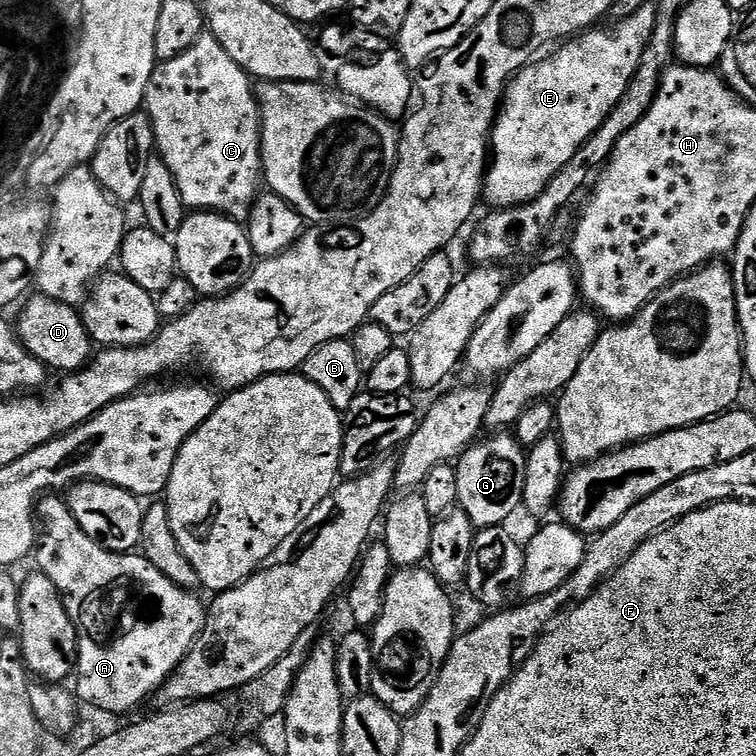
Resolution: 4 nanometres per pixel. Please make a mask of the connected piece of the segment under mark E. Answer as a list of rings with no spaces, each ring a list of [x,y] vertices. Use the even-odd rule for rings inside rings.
[[[646,2],[634,14],[630,14],[630,18],[615,21],[611,26],[613,28],[604,28],[605,26],[596,26],[587,32],[581,32],[579,36],[561,43],[553,56],[545,55],[543,58],[537,59],[535,62],[527,64],[522,71],[517,72],[508,82],[507,88],[504,90],[504,98],[500,106],[500,111],[496,117],[496,124],[492,127],[490,137],[490,163],[486,168],[486,179],[484,181],[484,191],[482,193],[485,201],[492,203],[493,209],[515,208],[517,204],[525,204],[534,198],[538,198],[538,194],[542,194],[542,190],[546,190],[546,186],[556,177],[558,172],[562,170],[570,158],[574,158],[574,154],[578,154],[578,150],[588,139],[602,126],[602,122],[606,122],[606,118],[614,110],[614,106],[618,106],[618,102],[622,98],[622,94],[626,94],[626,90],[630,86],[630,78],[634,78],[634,70],[638,70],[638,62],[642,62],[642,54],[646,54],[646,46],[650,42],[650,38],[656,29],[656,13],[657,5],[652,2]]]

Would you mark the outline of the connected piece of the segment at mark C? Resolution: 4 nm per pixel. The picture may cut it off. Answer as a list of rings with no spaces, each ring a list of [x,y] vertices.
[[[205,34],[198,38],[198,42],[194,42],[194,46],[190,46],[190,50],[186,50],[186,54],[178,54],[178,58],[170,58],[157,63],[144,95],[143,107],[148,113],[152,129],[154,130],[154,138],[156,139],[155,151],[158,153],[159,159],[163,160],[166,166],[170,166],[170,174],[174,174],[174,182],[178,182],[178,190],[184,199],[185,209],[220,212],[222,215],[230,216],[236,221],[247,221],[248,215],[252,212],[252,204],[262,191],[260,107],[256,101],[253,77],[249,76],[242,66],[238,66],[238,62],[234,62],[234,58],[230,58],[230,54],[226,54],[222,42],[218,42],[216,36]]]

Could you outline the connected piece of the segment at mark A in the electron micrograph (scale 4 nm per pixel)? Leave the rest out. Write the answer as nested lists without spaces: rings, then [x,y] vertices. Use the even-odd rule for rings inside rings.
[[[48,494],[43,497],[39,501],[38,504],[38,528],[39,528],[39,536],[38,536],[38,547],[34,552],[34,560],[37,560],[39,571],[42,571],[46,574],[46,578],[50,578],[50,582],[54,582],[54,586],[58,586],[58,590],[60,591],[60,595],[64,597],[64,605],[66,606],[66,610],[70,614],[70,622],[74,626],[74,630],[76,631],[76,666],[74,669],[74,681],[76,680],[76,686],[74,685],[74,692],[77,697],[83,703],[88,703],[90,707],[97,708],[100,712],[132,712],[135,710],[139,704],[144,704],[150,698],[155,697],[156,693],[160,691],[160,688],[171,678],[172,675],[175,674],[176,668],[180,663],[184,661],[186,658],[186,654],[190,649],[192,649],[192,644],[198,638],[198,634],[204,628],[204,618],[206,615],[206,604],[203,604],[202,601],[196,597],[197,593],[195,591],[189,590],[187,588],[183,588],[182,586],[178,586],[174,582],[170,582],[170,578],[166,578],[166,574],[162,574],[162,570],[158,570],[158,566],[154,566],[151,564],[148,559],[143,554],[133,554],[132,552],[111,552],[109,548],[104,548],[100,545],[97,540],[94,538],[90,538],[90,534],[86,534],[86,530],[82,530],[82,526],[78,526],[78,518],[74,518],[74,514],[68,508],[67,499],[61,498],[56,494]]]

